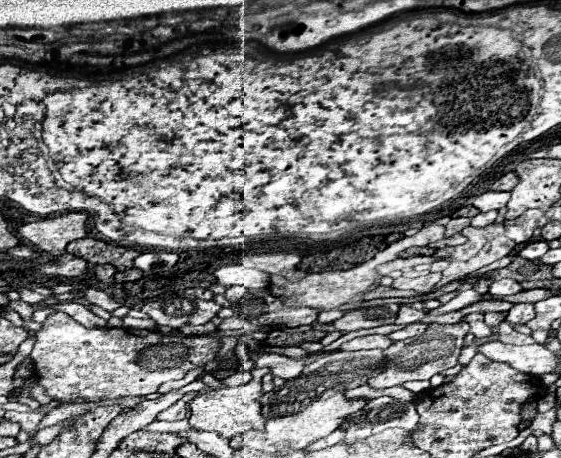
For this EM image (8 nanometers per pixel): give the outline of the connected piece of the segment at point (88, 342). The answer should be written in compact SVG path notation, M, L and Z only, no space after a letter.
M52 312L36 334L32 360L38 374L38 384L48 390L52 398L58 400L80 400L98 402L122 396L148 396L154 394L164 382L180 380L188 370L198 364L208 364L218 358L218 348L222 346L216 336L162 336L152 330L126 330L126 328L84 328L74 318L64 312Z

